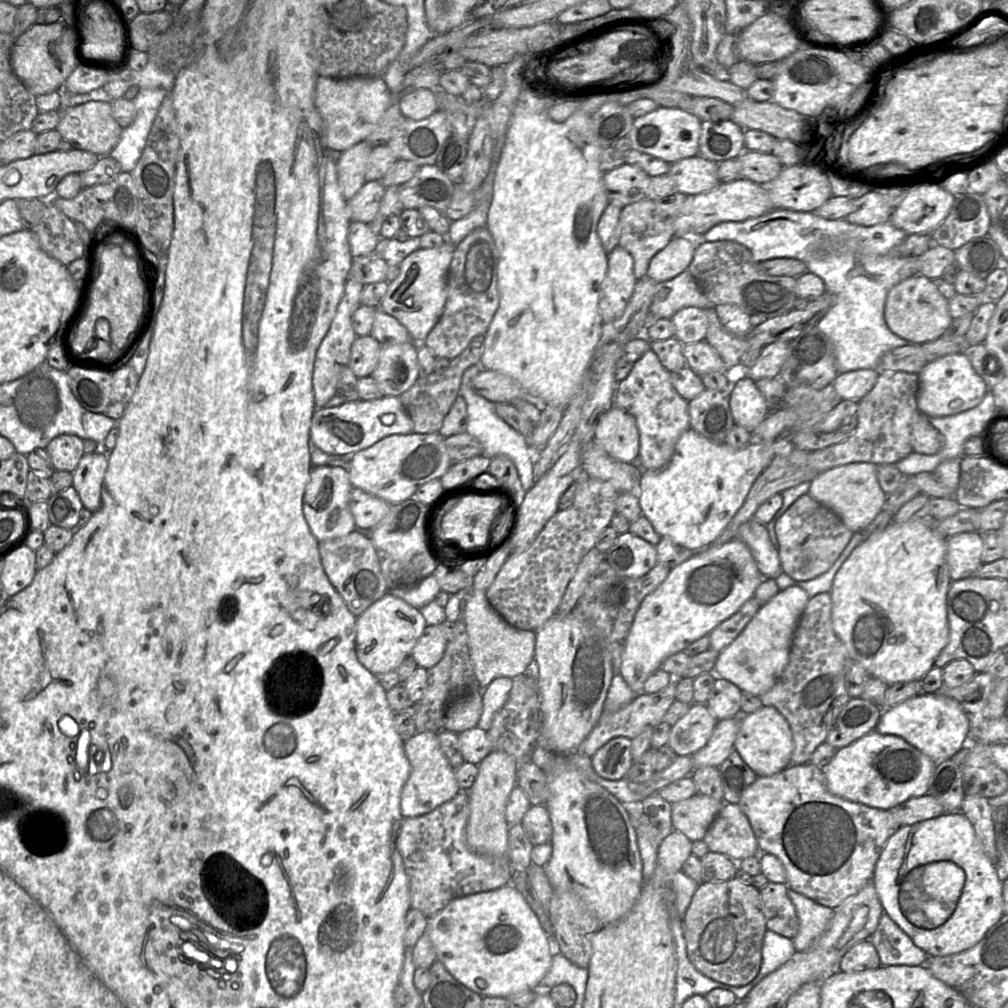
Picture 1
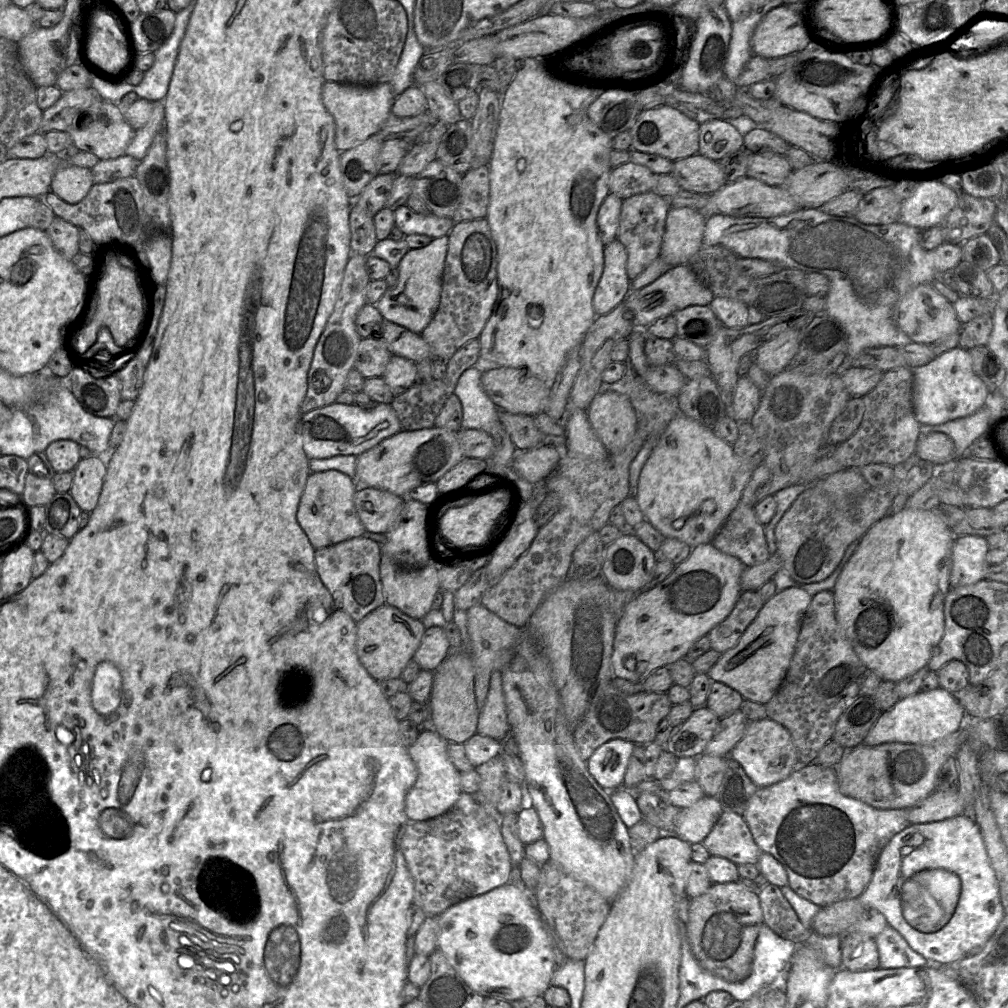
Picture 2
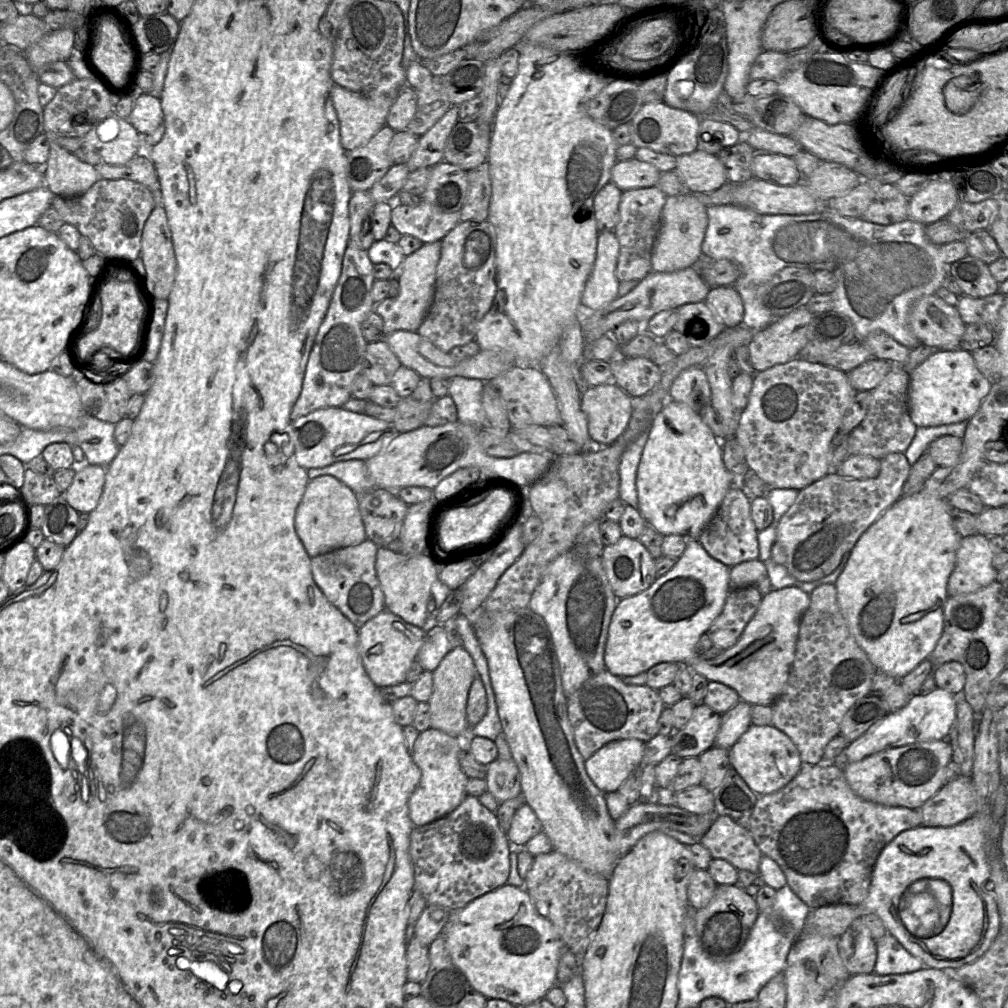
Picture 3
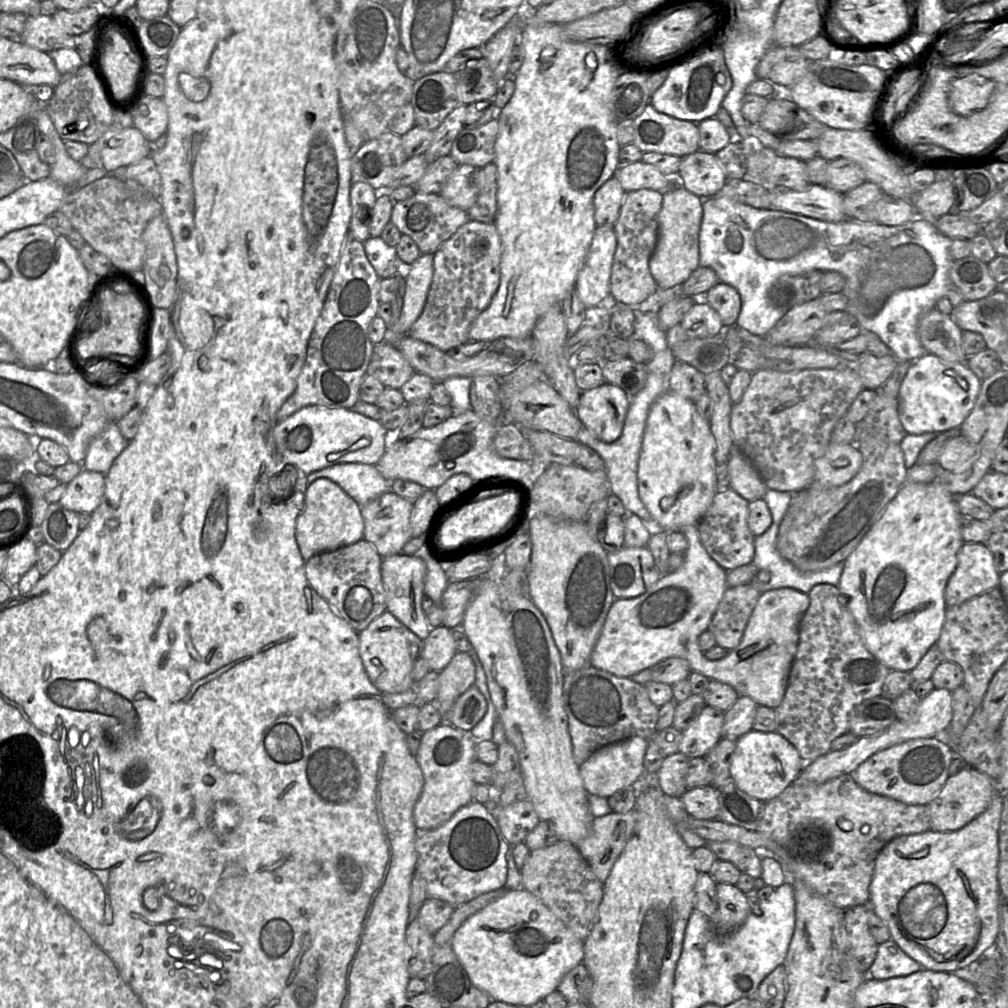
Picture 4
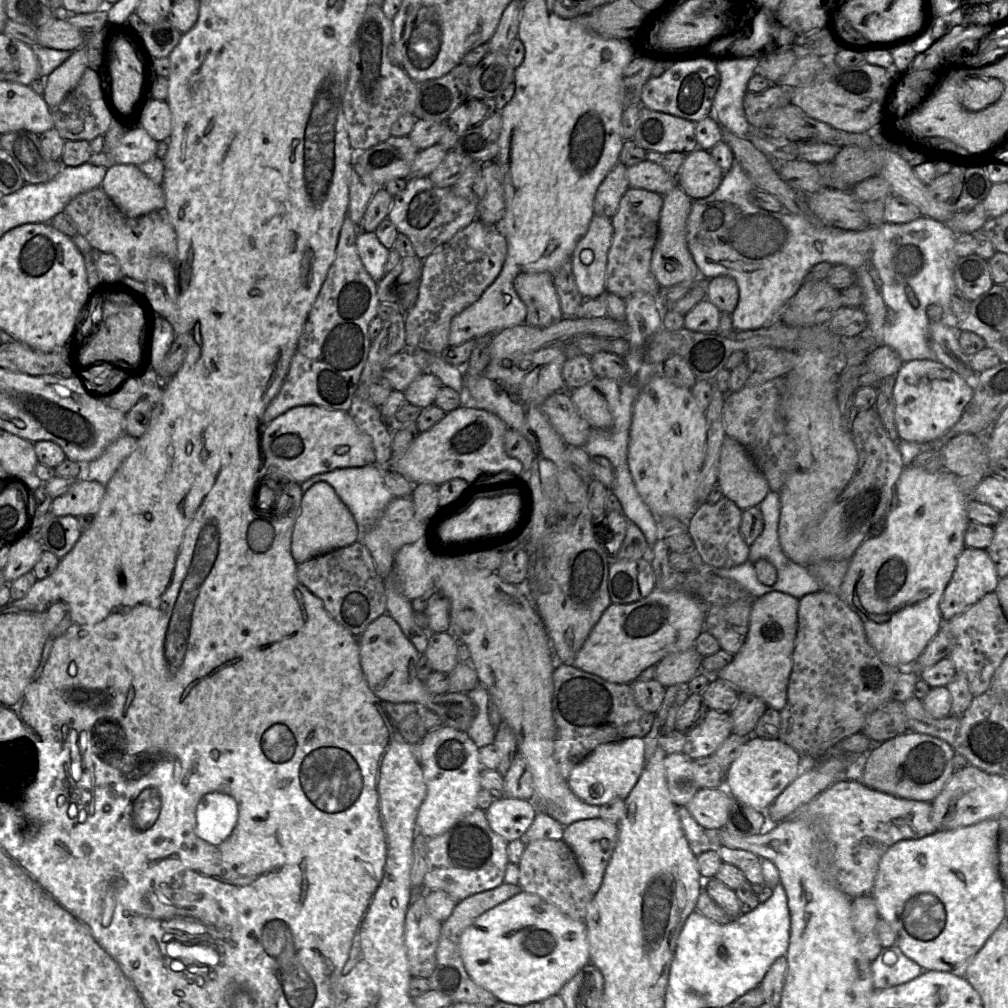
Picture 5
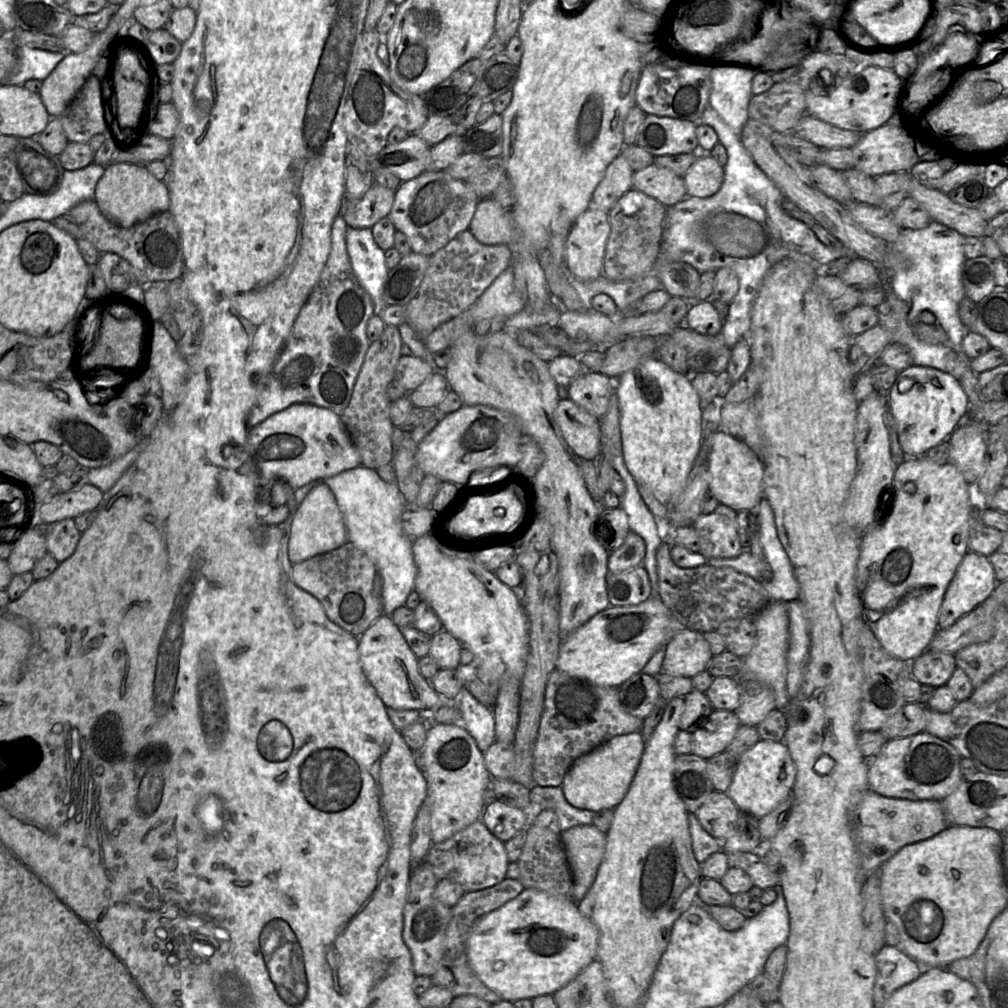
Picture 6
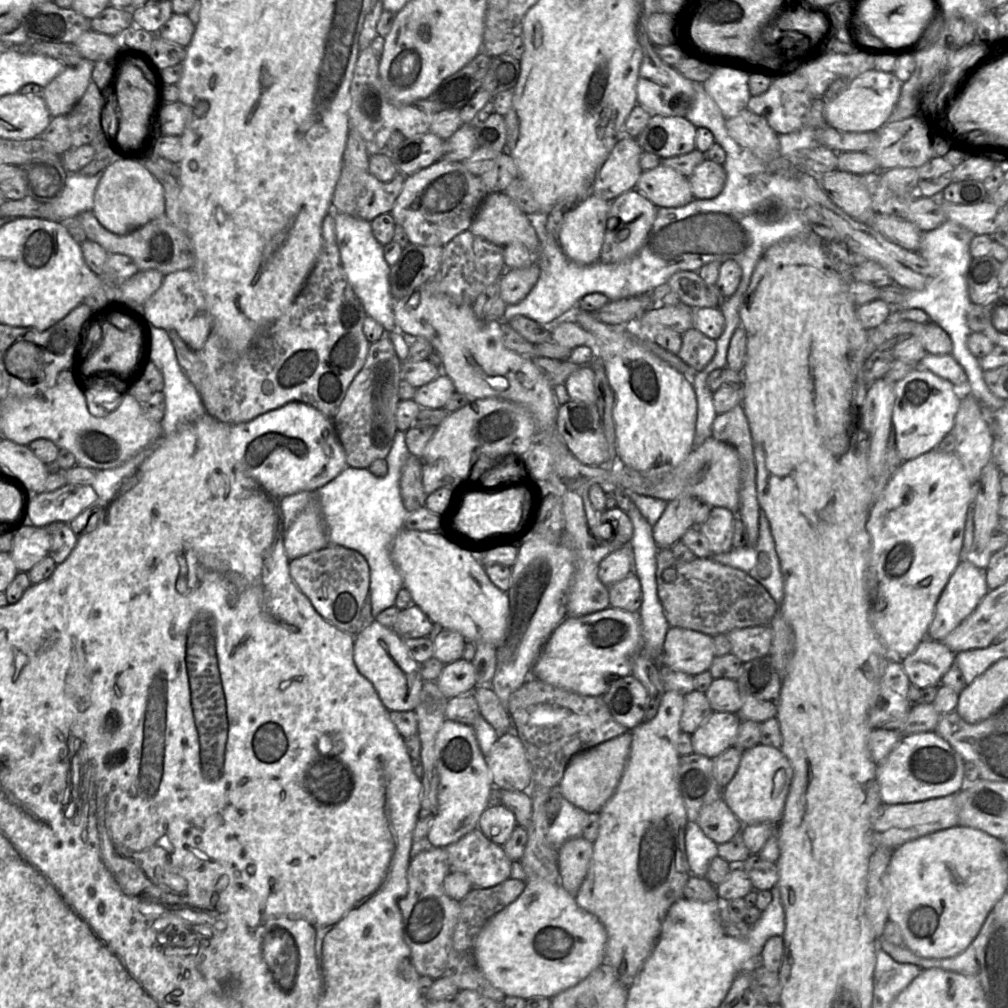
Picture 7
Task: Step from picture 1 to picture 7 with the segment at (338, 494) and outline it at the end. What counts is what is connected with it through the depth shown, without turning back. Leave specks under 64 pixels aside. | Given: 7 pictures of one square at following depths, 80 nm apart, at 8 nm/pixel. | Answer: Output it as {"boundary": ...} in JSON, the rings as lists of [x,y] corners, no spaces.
{"boundary":[[[310,501],[295,518],[284,536],[285,552],[289,560],[296,559],[329,545],[327,529],[319,502]]]}

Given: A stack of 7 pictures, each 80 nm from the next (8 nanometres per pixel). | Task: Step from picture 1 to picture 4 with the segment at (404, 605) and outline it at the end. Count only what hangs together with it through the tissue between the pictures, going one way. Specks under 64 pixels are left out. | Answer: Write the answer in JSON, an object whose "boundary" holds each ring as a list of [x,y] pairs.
{"boundary":[[[387,610],[358,635],[362,664],[373,686],[381,693],[402,693],[412,689],[412,670],[415,661],[421,657],[423,640]]]}

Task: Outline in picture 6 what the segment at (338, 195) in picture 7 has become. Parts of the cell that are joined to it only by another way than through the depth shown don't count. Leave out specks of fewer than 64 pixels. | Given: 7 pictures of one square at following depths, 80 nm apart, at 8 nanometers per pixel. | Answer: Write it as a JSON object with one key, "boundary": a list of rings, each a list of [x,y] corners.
{"boundary":[[[374,183],[360,199],[344,197],[338,213],[349,227],[372,228],[392,208],[395,190]]]}

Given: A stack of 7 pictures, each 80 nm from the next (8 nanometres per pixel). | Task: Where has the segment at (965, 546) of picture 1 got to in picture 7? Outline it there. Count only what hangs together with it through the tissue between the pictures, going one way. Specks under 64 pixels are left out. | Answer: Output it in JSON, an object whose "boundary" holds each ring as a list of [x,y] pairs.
{"boundary":[[[961,560],[937,601],[934,618],[929,626],[927,637],[942,641],[972,614],[989,591],[986,569],[979,567],[973,561]]]}

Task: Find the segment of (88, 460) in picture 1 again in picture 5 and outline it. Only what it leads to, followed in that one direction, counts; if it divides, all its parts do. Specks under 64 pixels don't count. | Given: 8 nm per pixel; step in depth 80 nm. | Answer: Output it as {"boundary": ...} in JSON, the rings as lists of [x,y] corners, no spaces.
{"boundary":[[[78,478],[66,494],[53,499],[49,513],[55,516],[78,517],[85,514],[94,516],[105,491],[106,486],[99,482]]]}

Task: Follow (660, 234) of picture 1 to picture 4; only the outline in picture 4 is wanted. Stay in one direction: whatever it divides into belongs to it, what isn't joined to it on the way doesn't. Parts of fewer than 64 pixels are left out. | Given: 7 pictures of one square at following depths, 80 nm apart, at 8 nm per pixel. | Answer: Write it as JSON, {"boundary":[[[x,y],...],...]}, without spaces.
{"boundary":[[[640,189],[625,192],[619,217],[613,226],[616,249],[610,277],[610,295],[620,303],[640,303],[658,289],[649,270],[649,259],[658,239],[658,214],[662,202],[662,191]]]}

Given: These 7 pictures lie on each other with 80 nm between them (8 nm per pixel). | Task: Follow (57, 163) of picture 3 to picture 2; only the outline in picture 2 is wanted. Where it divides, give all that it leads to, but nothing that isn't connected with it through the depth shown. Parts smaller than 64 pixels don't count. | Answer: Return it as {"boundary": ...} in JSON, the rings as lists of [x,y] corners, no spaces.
{"boundary":[[[63,164],[54,174],[50,191],[69,204],[80,202],[94,181],[90,168]]]}

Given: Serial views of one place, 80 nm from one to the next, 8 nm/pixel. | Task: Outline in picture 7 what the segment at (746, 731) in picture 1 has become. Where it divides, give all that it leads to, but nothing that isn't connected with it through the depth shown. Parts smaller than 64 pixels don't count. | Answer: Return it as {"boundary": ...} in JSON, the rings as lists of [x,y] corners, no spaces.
{"boundary":[[[756,744],[744,750],[738,769],[725,786],[722,797],[743,825],[780,823],[793,779],[793,769],[780,748]]]}

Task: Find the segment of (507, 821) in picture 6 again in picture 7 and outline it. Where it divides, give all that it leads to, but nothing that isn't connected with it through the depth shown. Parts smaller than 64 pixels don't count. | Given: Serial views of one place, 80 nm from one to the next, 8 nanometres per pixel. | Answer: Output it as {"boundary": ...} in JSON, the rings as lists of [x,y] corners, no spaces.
{"boundary":[[[504,805],[488,806],[480,816],[478,828],[493,843],[503,846],[517,826],[515,815]]]}

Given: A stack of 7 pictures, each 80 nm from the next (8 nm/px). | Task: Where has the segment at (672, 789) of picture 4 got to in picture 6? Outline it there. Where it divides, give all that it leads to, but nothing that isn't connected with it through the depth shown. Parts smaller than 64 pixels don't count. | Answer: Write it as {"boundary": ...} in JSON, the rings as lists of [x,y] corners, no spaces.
{"boundary":[[[693,753],[675,757],[674,784],[688,813],[695,814],[712,791],[715,791],[706,769],[707,760]]]}

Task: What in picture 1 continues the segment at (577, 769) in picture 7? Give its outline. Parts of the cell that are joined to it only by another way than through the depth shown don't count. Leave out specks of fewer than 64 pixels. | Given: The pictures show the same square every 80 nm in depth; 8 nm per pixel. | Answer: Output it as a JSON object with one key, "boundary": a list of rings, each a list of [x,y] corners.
{"boundary":[[[618,736],[600,747],[591,757],[594,771],[607,780],[620,780],[625,777],[633,761],[632,740]]]}

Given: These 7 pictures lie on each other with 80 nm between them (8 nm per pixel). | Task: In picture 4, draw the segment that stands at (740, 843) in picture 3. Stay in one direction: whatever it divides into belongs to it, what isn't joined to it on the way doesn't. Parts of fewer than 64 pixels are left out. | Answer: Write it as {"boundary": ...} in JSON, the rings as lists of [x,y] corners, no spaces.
{"boundary":[[[734,841],[708,842],[707,846],[715,853],[718,860],[733,863],[741,873],[746,873],[754,879],[762,873],[762,855]]]}

